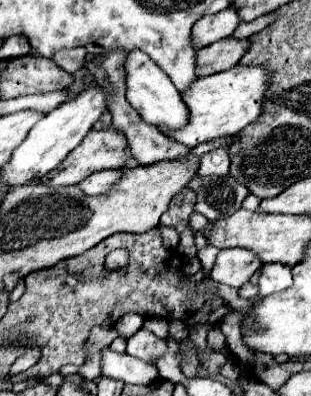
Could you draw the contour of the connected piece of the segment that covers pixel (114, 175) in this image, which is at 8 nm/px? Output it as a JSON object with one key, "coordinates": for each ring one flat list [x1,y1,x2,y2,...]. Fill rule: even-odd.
{"coordinates":[[118,169,96,171,96,173,88,175,86,179,82,179,78,183,78,187,86,195,102,195,102,193,108,193,116,185,116,181,120,181,120,177,122,177,122,171,118,171]]}

